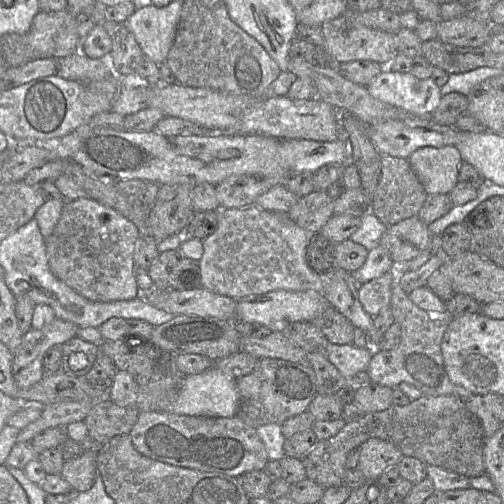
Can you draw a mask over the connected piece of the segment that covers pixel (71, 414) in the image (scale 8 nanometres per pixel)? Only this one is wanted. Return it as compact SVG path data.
M59 402L41 407L41 415L20 430L17 442L31 442L49 428L65 428L71 423L84 421L96 402Z

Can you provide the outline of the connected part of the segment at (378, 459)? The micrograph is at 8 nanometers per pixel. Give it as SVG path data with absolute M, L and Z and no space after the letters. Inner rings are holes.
M379 438L368 439L360 447L357 468L369 481L377 481L387 469L397 467L404 457L395 445Z

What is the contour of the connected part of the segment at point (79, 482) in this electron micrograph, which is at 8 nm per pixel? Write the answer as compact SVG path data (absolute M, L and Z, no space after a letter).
M84 449L80 455L63 464L60 474L74 493L90 490L97 477L97 453Z

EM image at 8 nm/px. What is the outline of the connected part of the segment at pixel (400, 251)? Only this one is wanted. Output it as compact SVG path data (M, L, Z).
M418 216L388 226L379 245L385 248L396 265L403 265L426 250L432 241L428 225Z

